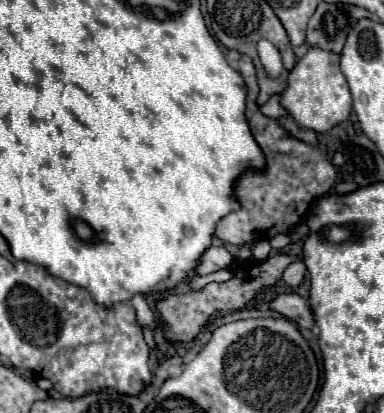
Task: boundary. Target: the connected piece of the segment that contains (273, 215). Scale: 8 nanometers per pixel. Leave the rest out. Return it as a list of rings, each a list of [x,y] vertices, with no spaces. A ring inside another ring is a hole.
[[[248,55],[240,57],[240,75],[246,81],[248,97],[246,97],[246,119],[252,131],[252,137],[260,145],[268,167],[264,169],[248,169],[240,173],[240,177],[234,181],[232,197],[240,203],[240,209],[228,213],[216,223],[214,237],[218,237],[222,243],[230,245],[242,245],[248,241],[260,241],[260,239],[272,239],[276,233],[288,233],[296,223],[304,221],[312,199],[318,199],[326,195],[332,185],[336,183],[336,171],[328,157],[320,153],[318,149],[290,137],[276,119],[270,119],[260,113],[256,105],[258,97],[258,81],[256,81],[256,69]],[[282,189],[282,199],[280,199]],[[268,227],[268,235],[266,235]]]

